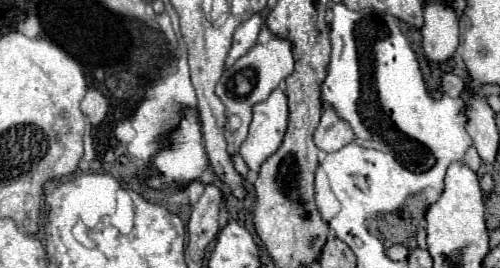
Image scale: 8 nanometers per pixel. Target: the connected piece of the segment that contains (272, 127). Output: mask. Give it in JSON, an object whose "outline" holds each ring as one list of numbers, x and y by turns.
{"outline":[[276,88,268,100,258,102,252,108,252,124,248,138,240,146,240,154,250,170,258,172,260,166,278,150,282,144,288,124,286,94]]}

